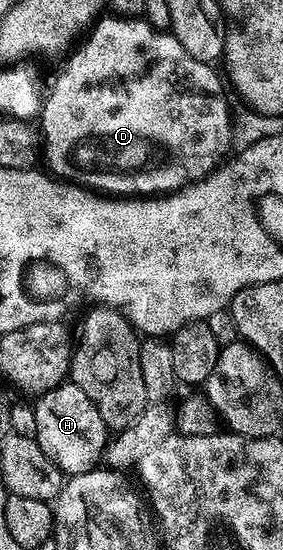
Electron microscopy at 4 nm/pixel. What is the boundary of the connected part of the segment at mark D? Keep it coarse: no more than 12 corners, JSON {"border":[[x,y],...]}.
{"border":[[99,18],[40,112],[57,178],[205,179],[224,79],[145,18]]}

